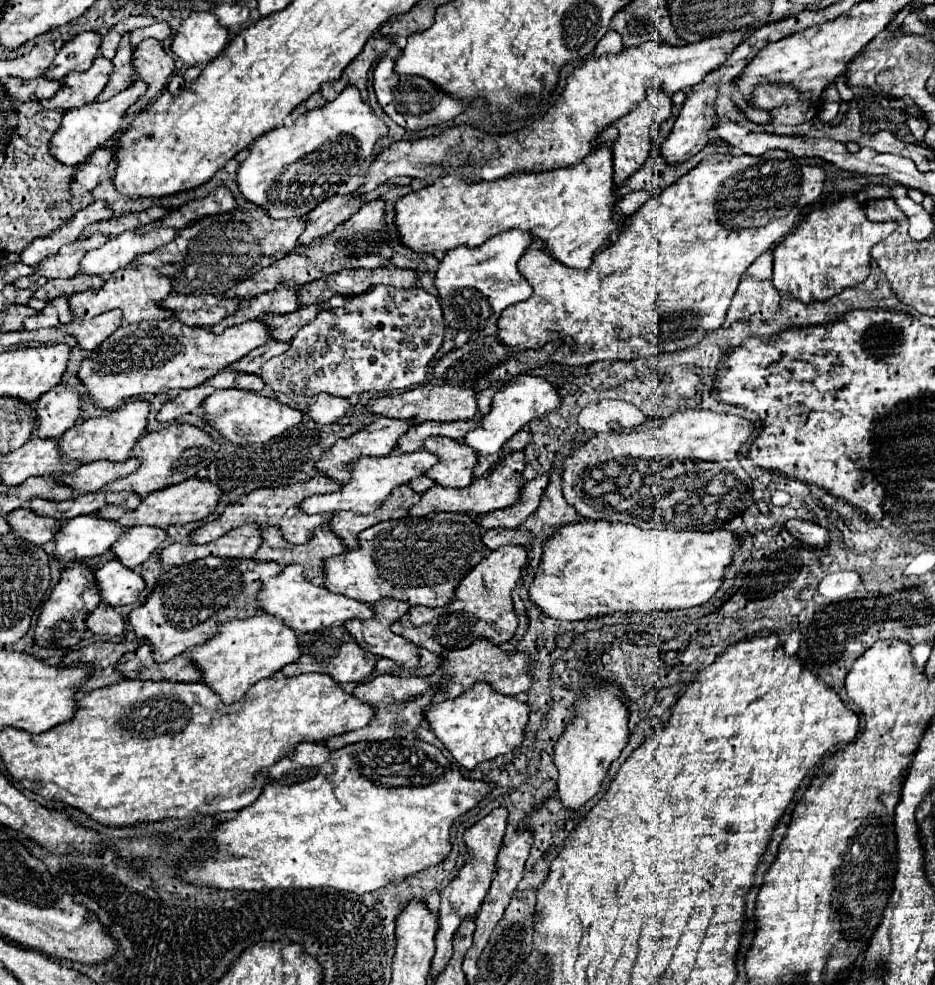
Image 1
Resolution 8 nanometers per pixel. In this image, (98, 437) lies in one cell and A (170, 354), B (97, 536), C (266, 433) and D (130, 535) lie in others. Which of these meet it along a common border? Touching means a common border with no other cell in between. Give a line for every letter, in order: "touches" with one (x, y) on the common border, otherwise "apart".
A: touches (126, 399)
B: apart
C: apart
D: apart

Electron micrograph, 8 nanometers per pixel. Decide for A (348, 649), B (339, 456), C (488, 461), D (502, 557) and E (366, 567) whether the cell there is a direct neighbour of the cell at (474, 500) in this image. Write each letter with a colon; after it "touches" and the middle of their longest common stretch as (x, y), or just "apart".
A: apart
B: apart
C: touches (491, 469)
D: apart
E: touches (444, 511)

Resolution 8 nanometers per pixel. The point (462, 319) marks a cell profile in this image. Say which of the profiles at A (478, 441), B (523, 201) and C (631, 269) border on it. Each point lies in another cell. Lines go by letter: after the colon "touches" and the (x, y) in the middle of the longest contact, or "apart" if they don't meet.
A: apart
B: touches (490, 236)
C: touches (527, 280)

